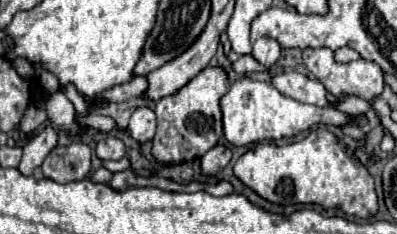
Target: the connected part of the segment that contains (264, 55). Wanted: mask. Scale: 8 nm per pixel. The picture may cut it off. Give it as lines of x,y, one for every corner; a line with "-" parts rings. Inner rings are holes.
262,36
262,38
258,38
258,40
254,42
252,56
254,56
260,64
272,68
272,64
276,64
276,60
280,58
280,52
282,52
282,46
278,44
278,40

